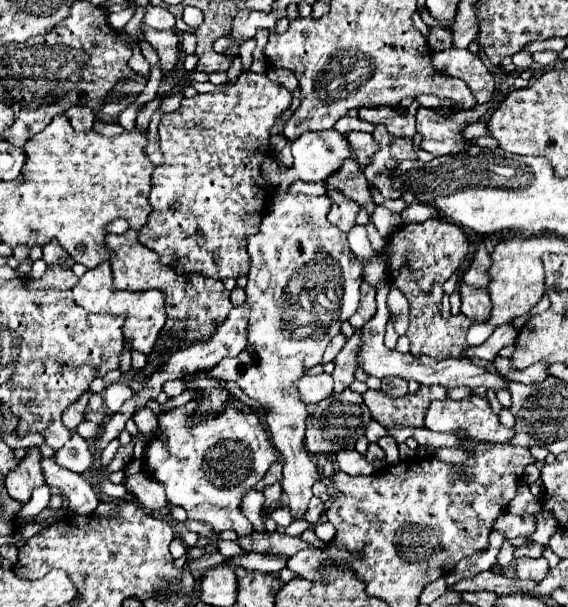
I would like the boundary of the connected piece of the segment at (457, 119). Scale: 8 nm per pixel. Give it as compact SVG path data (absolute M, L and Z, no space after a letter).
M493 96L489 102L475 106L473 110L445 114L431 108L419 108L417 110L417 134L423 136L421 148L431 152L433 156L443 154L461 154L467 150L469 142L463 140L461 128L477 122L485 112L491 108L497 108L503 102L503 98Z

